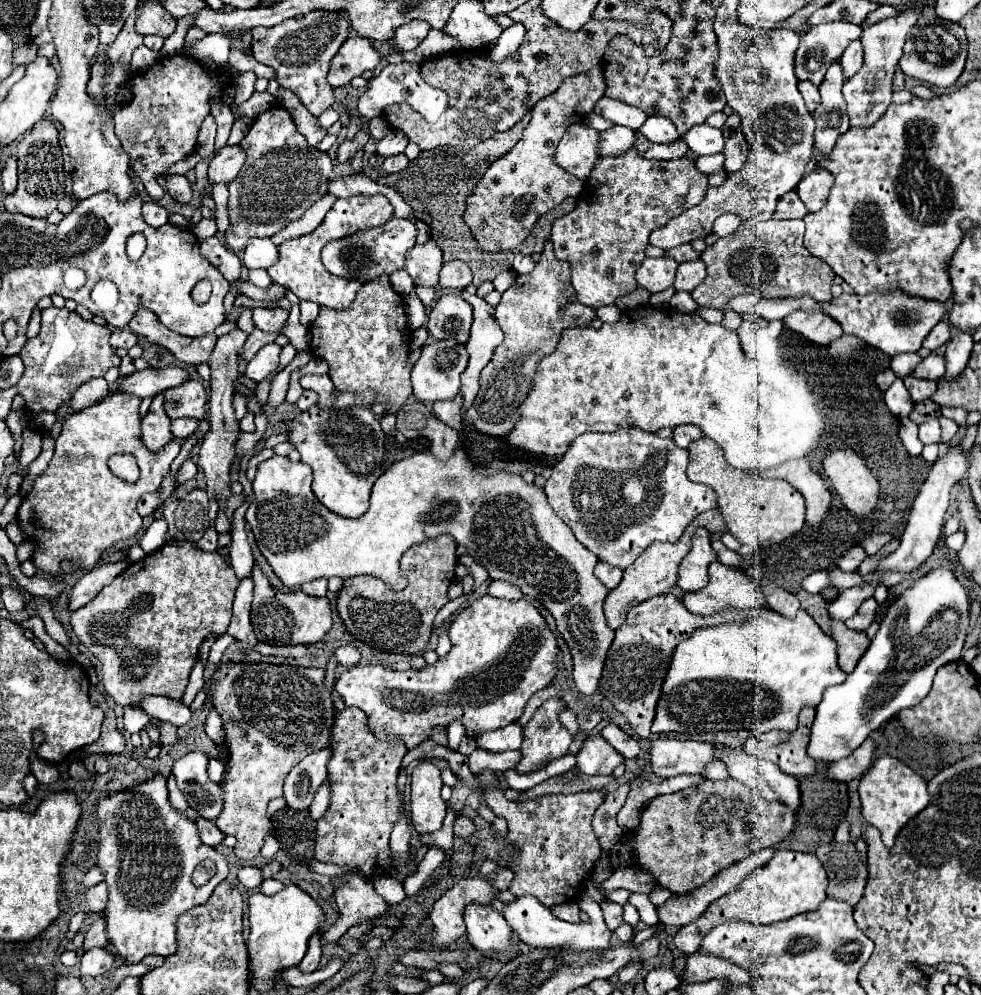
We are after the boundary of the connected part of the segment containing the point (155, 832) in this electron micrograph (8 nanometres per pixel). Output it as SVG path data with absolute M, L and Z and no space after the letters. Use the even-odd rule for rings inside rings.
M154 776L152 780L138 784L134 790L118 792L98 802L98 868L106 874L110 900L104 912L108 940L116 950L116 958L124 964L138 964L148 954L170 956L176 952L176 922L184 910L204 904L214 888L226 880L226 858L204 846L198 838L194 820L172 810L168 802L166 778ZM200 860L214 860L214 878L196 888L190 880Z

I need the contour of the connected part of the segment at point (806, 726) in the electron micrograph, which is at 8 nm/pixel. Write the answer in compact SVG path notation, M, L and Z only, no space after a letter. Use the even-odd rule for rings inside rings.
M804 708L800 712L798 730L790 734L780 730L772 730L768 734L752 734L742 748L752 756L774 762L780 770L792 776L812 776L816 770L816 762L806 752L812 722L814 708Z

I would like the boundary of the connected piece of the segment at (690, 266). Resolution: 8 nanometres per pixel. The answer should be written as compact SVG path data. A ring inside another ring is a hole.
M702 260L682 262L678 266L678 272L676 272L674 288L684 290L684 292L692 292L704 278L706 278L706 266Z

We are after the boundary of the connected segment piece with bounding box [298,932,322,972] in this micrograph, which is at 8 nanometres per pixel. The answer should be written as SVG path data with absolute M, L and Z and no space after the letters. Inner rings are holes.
M316 932L314 938L310 938L308 952L306 952L306 956L302 958L302 962L300 962L298 968L300 968L302 972L314 972L314 970L318 970L320 956L322 956L322 950L320 950L320 932Z

